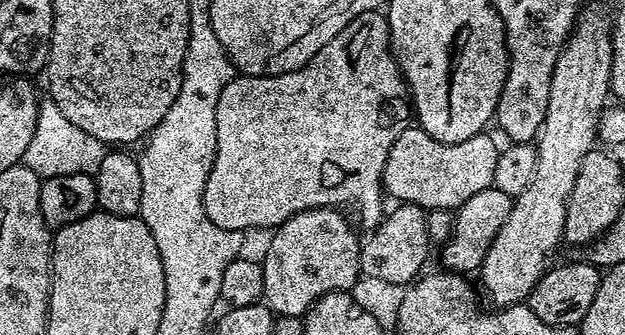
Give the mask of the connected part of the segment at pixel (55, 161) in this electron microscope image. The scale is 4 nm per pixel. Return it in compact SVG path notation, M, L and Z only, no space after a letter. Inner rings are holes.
M43 99L40 100L37 111L37 127L33 131L33 139L29 139L29 147L25 151L22 164L29 166L40 179L78 173L94 175L101 167L101 159L105 159L107 152L109 152L108 146L93 139L89 131L73 127L73 123L69 123L69 119L61 115L61 107L57 107L57 103Z

